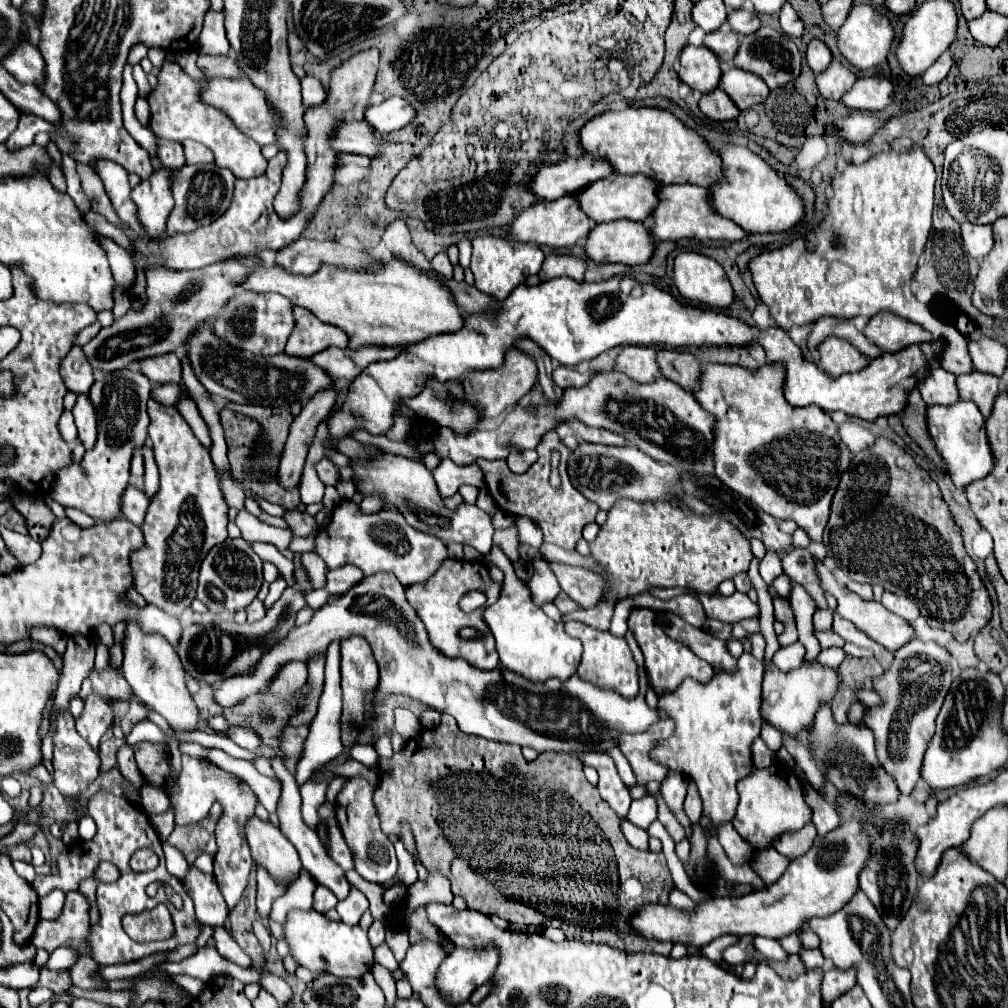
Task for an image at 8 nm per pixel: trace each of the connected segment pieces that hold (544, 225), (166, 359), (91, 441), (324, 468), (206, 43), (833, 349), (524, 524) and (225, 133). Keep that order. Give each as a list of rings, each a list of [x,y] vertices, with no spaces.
[[[563,196],[559,200],[537,200],[531,208],[523,210],[509,226],[509,234],[507,238],[513,242],[531,242],[537,246],[551,246],[551,248],[569,248],[573,244],[583,244],[587,232],[593,228],[595,224],[591,224],[587,220],[587,216],[583,216],[583,212],[579,212],[579,204],[575,204],[575,196]]]
[[[173,352],[155,356],[155,360],[141,360],[139,364],[153,384],[181,384],[181,360]]]
[[[77,396],[73,416],[75,416],[75,426],[81,444],[85,446],[85,450],[91,450],[97,440],[97,424],[95,424],[95,408],[91,408],[87,396]]]
[[[321,458],[317,464],[315,464],[315,470],[317,470],[317,476],[323,484],[331,484],[335,486],[337,484],[337,466],[333,466],[329,462],[329,458]]]
[[[207,12],[203,30],[199,34],[199,52],[211,56],[227,56],[229,54],[229,40],[225,36],[223,26],[223,12]]]
[[[829,336],[827,340],[823,340],[819,344],[819,354],[821,354],[821,368],[831,376],[859,372],[869,364],[869,360],[855,346],[837,336]]]
[[[517,518],[517,530],[519,530],[519,540],[521,542],[525,542],[525,544],[529,544],[533,548],[541,548],[543,534],[529,518]]]
[[[163,62],[163,68],[157,76],[157,88],[149,96],[149,128],[155,136],[173,142],[195,140],[205,144],[215,154],[215,164],[219,168],[229,168],[237,178],[255,178],[265,172],[267,160],[263,158],[259,144],[243,136],[229,120],[225,120],[225,116],[221,116],[221,112],[215,112],[215,108],[205,106],[199,100],[199,84],[195,84],[195,80],[191,80],[177,62]]]

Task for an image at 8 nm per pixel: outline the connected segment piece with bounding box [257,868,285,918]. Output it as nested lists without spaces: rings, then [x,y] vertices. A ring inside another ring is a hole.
[[[257,868],[257,910],[259,916],[267,918],[271,912],[271,904],[285,894],[285,888],[281,884],[275,884],[275,880],[271,880],[271,876],[267,876],[267,872],[263,872],[263,868]]]

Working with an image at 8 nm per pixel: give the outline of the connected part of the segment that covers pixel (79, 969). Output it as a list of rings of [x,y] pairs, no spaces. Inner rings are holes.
[[[83,958],[79,960],[79,964],[75,964],[75,968],[71,968],[71,978],[73,978],[73,984],[79,986],[79,988],[85,988],[85,990],[93,990],[97,988],[101,982],[91,978],[91,972],[95,970],[97,966],[91,964],[91,960]]]

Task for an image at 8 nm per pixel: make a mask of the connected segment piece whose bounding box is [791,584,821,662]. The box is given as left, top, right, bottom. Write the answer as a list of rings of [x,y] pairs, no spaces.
[[[793,584],[793,594],[791,594],[791,606],[797,618],[797,630],[799,630],[799,640],[803,642],[803,646],[807,648],[805,652],[805,662],[811,662],[813,658],[817,658],[817,654],[821,652],[821,646],[815,638],[815,630],[813,630],[813,614],[817,610],[817,604],[813,602],[813,598],[797,584]]]

